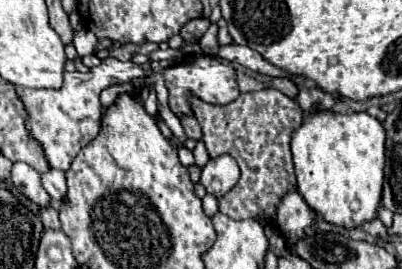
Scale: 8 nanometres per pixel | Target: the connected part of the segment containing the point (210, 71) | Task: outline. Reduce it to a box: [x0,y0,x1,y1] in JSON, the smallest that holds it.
[162,54,240,118]

